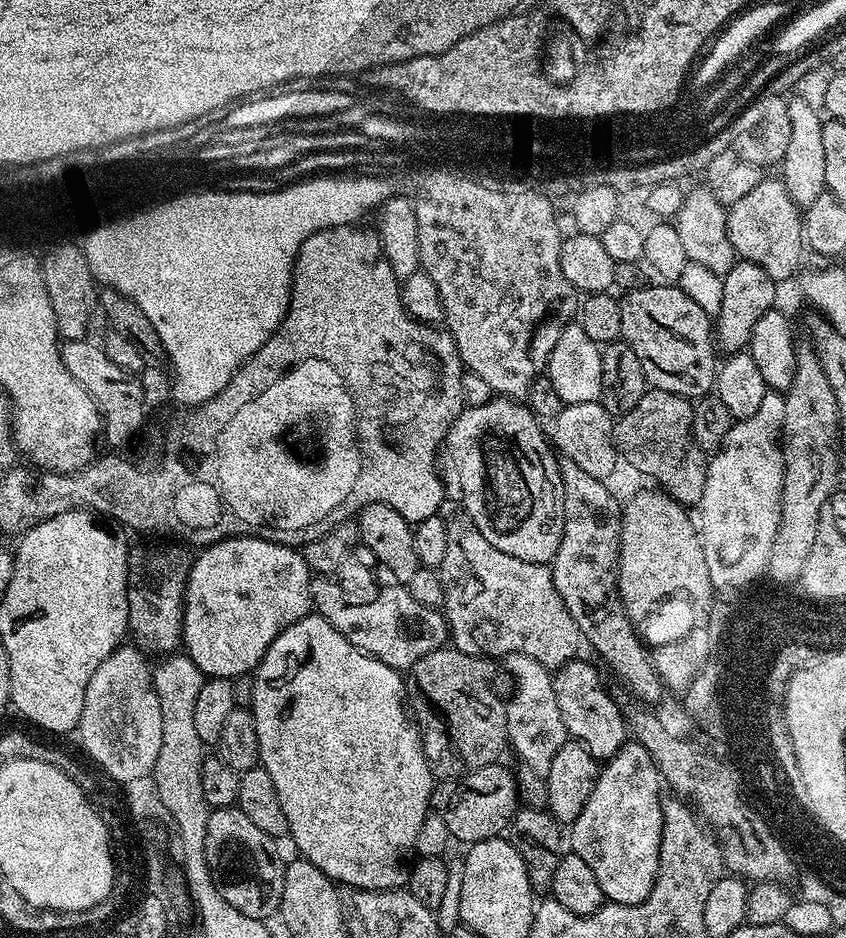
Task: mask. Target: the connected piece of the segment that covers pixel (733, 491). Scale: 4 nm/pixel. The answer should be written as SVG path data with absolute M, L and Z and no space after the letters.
M769 390L755 414L733 423L724 445L708 461L706 490L698 505L698 531L717 589L744 588L767 573L782 510L785 418L784 396Z

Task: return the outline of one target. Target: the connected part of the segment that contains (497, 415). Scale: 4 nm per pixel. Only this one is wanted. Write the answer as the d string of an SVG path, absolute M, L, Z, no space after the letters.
M493 398L489 404L465 407L453 419L446 441L446 456L456 467L460 479L460 492L464 495L467 519L502 554L522 558L522 562L551 565L562 542L564 521L564 495L560 477L560 460L549 439L540 430L541 421L532 413L527 403L511 398Z

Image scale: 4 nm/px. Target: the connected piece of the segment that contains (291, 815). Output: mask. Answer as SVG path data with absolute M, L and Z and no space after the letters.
M309 614L294 622L289 628L284 628L274 638L274 642L266 650L264 659L254 670L254 698L250 709L260 743L260 764L274 778L274 790L278 790L278 802L282 802L282 814L286 814L286 826L290 840L296 843L301 857L309 860L318 870L322 870L333 882L350 888L368 888L372 892L396 890L405 883L406 864L404 859L408 852L413 851L416 835L427 818L432 794L434 791L434 777L432 767L424 756L424 743L420 740L420 729L414 723L409 709L406 707L406 684L400 681L401 673L395 668L378 662L372 656L367 656L358 650L326 618L319 614Z

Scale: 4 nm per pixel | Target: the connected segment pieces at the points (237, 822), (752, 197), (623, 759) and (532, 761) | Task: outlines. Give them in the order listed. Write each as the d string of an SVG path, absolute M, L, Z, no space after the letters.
M238 806L218 808L208 813L204 857L214 886L234 910L242 910L251 920L275 917L282 902L285 861L276 853L277 841L267 836Z
M762 179L754 190L731 204L727 214L728 240L739 259L762 266L762 270L766 270L766 274L770 274L770 278L777 282L788 280L795 274L800 255L806 252L805 225L802 220L800 222L801 209L790 198L783 179Z
M625 742L614 755L609 756L601 767L590 802L582 806L582 814L578 814L570 826L571 851L590 866L605 897L614 904L624 904L624 840L634 840L634 836L630 836L634 832L632 826L636 826L634 822L640 818L640 828L656 828L656 841L662 842L662 772L660 768L656 769L651 755L653 753L640 743Z
M517 652L503 657L502 668L503 664L512 679L512 697L509 695L506 700L506 726L511 751L520 755L520 764L530 766L534 774L547 777L554 754L558 754L569 739L562 722L562 710L558 710L558 698L554 698L553 673L544 668L542 662L534 662L534 658Z

